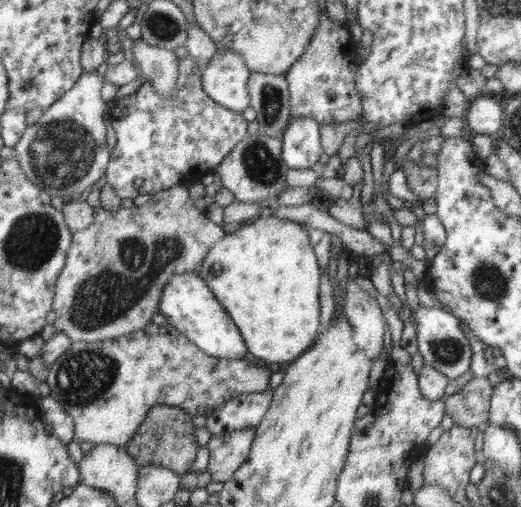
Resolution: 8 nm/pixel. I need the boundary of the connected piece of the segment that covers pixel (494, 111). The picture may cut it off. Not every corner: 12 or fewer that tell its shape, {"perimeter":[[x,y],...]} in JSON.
{"perimeter":[[499,98],[468,102],[465,126],[495,138],[503,125]]}

